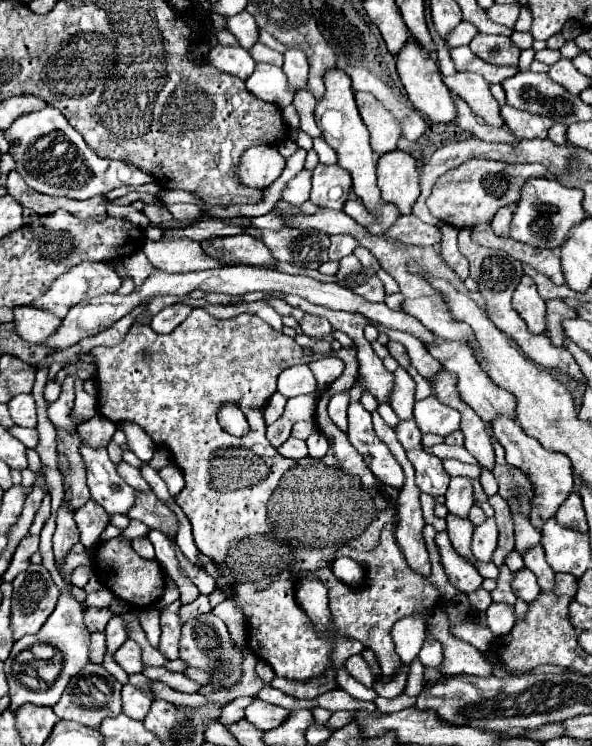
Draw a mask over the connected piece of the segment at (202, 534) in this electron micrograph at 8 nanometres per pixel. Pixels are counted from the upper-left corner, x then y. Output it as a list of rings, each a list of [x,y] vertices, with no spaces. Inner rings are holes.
[[[193,307],[189,317],[169,335],[157,335],[149,325],[131,325],[121,343],[115,347],[93,347],[91,357],[97,363],[97,399],[103,417],[113,423],[137,423],[157,447],[169,451],[175,465],[183,471],[185,489],[175,501],[191,521],[197,549],[227,573],[235,571],[235,563],[243,563],[247,553],[263,553],[267,541],[271,541],[267,539],[267,535],[271,535],[271,523],[267,521],[277,517],[277,495],[293,493],[295,467],[295,461],[279,455],[267,441],[263,409],[275,393],[277,375],[291,365],[311,363],[315,355],[305,355],[295,339],[273,331],[257,315],[241,313],[231,319],[215,319],[203,307]],[[223,403],[235,403],[243,409],[251,429],[245,437],[233,439],[219,427],[217,413]],[[227,447],[247,447],[247,451],[255,451],[255,455],[267,463],[267,479],[259,479],[259,483],[251,483],[251,487],[239,487],[239,491],[219,491],[219,487],[211,487],[211,459],[215,459],[215,451],[227,451]]]

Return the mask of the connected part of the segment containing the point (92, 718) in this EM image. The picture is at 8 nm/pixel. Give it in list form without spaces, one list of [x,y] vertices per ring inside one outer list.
[[[87,663],[87,667],[83,667],[83,671],[75,677],[71,677],[67,689],[63,691],[59,703],[53,707],[53,711],[61,717],[61,719],[69,719],[87,727],[97,729],[99,723],[107,717],[115,717],[121,713],[121,683],[109,675],[103,665],[95,665],[95,663]]]

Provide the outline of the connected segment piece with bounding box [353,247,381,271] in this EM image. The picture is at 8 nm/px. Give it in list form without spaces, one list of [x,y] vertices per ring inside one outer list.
[[[357,247],[355,251],[353,251],[353,255],[363,263],[363,267],[371,267],[373,271],[379,271],[381,267],[379,267],[379,263],[375,261],[375,257],[367,251],[367,249],[363,249],[363,247]]]

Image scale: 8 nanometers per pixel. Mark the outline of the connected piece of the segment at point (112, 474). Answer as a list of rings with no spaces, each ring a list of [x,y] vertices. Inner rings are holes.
[[[81,445],[81,455],[87,467],[87,485],[91,497],[109,513],[109,515],[127,515],[135,503],[133,487],[127,487],[115,465],[111,463],[105,449],[91,449],[89,445]]]

